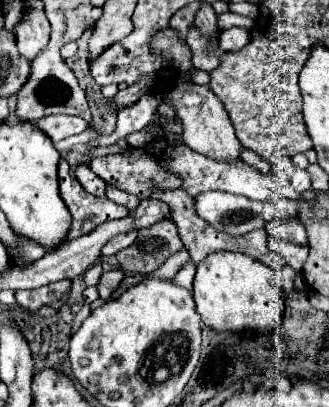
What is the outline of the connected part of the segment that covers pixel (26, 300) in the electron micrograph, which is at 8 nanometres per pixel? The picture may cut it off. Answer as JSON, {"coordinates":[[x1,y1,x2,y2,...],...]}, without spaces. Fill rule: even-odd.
{"coordinates":[[60,280,34,290,16,290,16,302,20,308,28,312,38,312,44,306,62,300,62,296,70,290,70,286,72,286,72,280]]}

